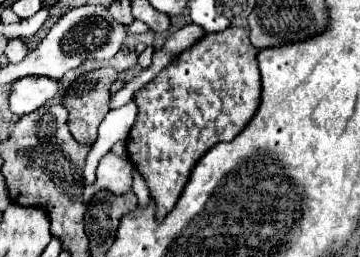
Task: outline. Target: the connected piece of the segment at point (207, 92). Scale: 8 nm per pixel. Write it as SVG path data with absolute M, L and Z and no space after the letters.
M231 26L227 32L205 34L181 56L193 56L193 62L189 58L171 62L157 74L155 80L135 92L133 100L139 108L139 114L129 132L129 138L125 140L127 156L135 164L137 172L145 178L149 196L155 200L157 220L163 220L173 210L199 158L215 144L233 140L239 130L243 130L255 116L255 110L261 102L261 74L257 68L257 50L249 42L249 30Z

